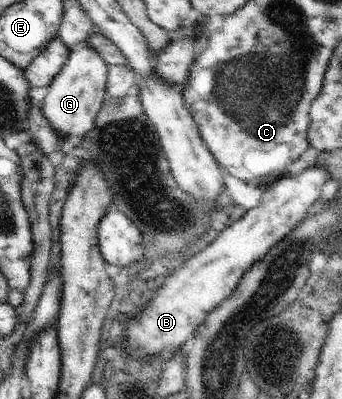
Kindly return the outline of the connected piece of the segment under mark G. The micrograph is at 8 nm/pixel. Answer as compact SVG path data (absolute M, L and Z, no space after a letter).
M90 45L78 51L70 51L62 70L54 77L48 89L41 108L44 118L64 139L70 135L86 137L94 128L94 121L106 99L105 86L107 83L108 65Z

